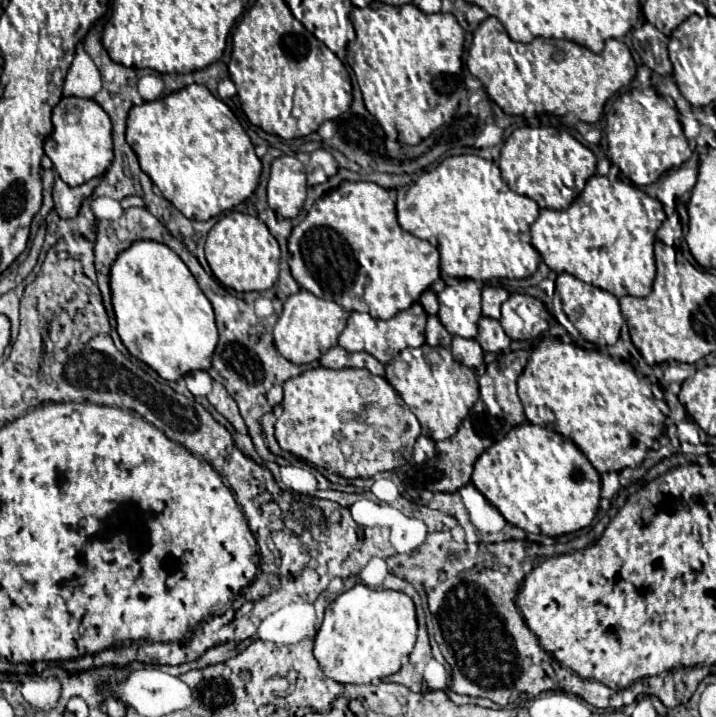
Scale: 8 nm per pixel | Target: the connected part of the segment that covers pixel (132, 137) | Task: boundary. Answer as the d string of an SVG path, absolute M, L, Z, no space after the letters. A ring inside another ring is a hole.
M192 83L176 93L166 95L164 99L132 107L128 115L126 139L136 151L142 171L150 175L162 195L188 219L208 221L210 217L216 217L246 201L258 187L262 165L254 153L250 137L228 105L216 99L204 85Z

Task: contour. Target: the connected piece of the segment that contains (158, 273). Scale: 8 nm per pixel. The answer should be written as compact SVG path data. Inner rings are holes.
M140 239L120 251L110 267L110 291L112 307L116 313L116 331L130 355L150 365L162 379L168 381L184 377L186 373L196 369L210 369L212 351L218 343L212 305L198 287L186 263L168 245L150 239Z

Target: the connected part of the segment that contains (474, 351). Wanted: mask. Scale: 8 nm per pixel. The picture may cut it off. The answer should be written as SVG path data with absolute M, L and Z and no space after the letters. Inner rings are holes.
M454 337L452 347L450 347L454 359L470 369L480 369L484 365L484 351L476 343L476 339L464 339L464 337Z

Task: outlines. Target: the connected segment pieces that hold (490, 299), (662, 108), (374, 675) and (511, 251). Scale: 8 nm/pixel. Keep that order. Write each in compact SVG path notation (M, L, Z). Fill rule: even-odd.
M484 287L482 289L482 315L500 319L500 305L508 299L508 291L502 287Z
M653 87L632 89L616 99L612 111L606 115L606 139L610 161L638 187L658 181L662 173L680 167L692 155L678 121L678 111Z
M358 583L326 607L322 627L314 639L314 657L326 677L338 683L372 683L400 669L402 659L414 649L416 633L416 607L406 593L374 591Z
M454 155L438 167L422 173L412 187L398 195L396 201L400 227L418 239L428 241L440 251L440 269L456 279L490 281L490 279L524 279L540 263L540 253L530 243L530 223L538 217L538 205L524 195L514 193L502 179L496 163L478 155Z

